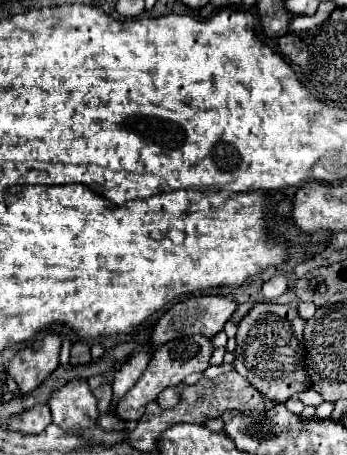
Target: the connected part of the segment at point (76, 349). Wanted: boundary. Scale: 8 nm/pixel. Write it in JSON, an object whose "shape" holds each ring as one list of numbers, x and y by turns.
{"shape":[[73,343,71,345,71,363,73,365,79,365,79,363,89,363,91,359,91,351,89,351,89,345,87,343]]}

